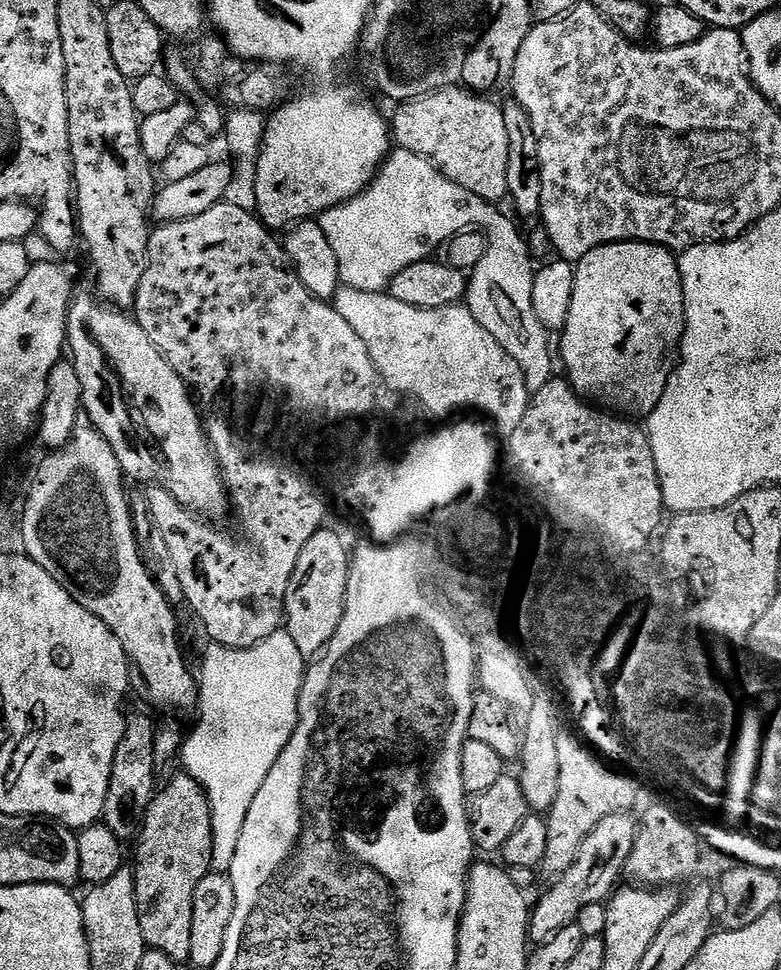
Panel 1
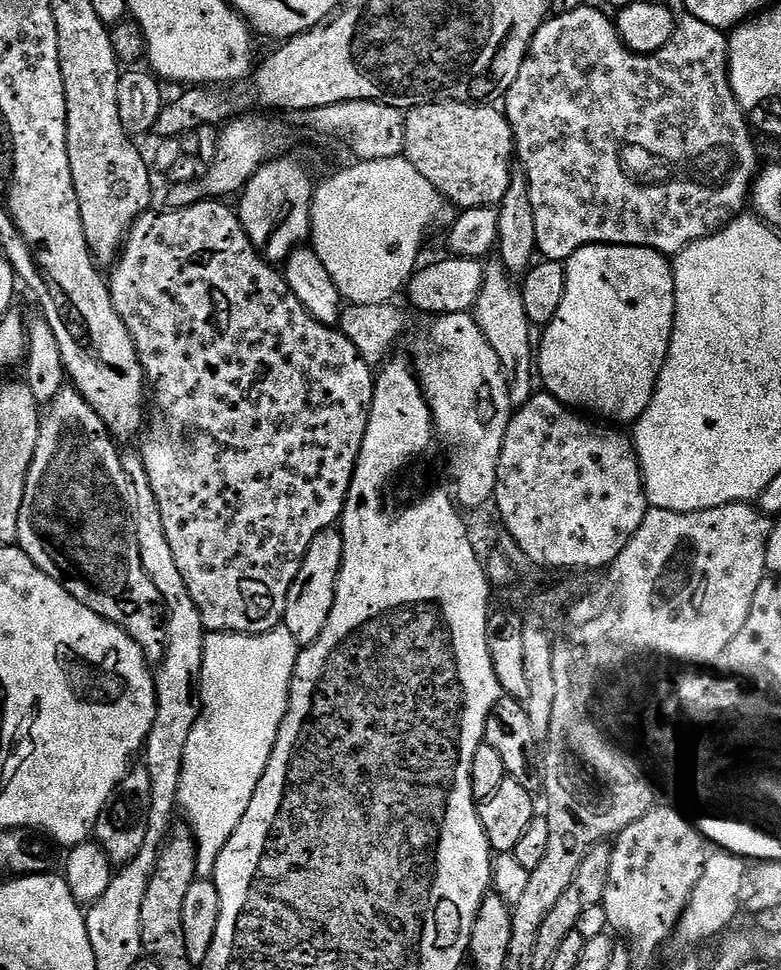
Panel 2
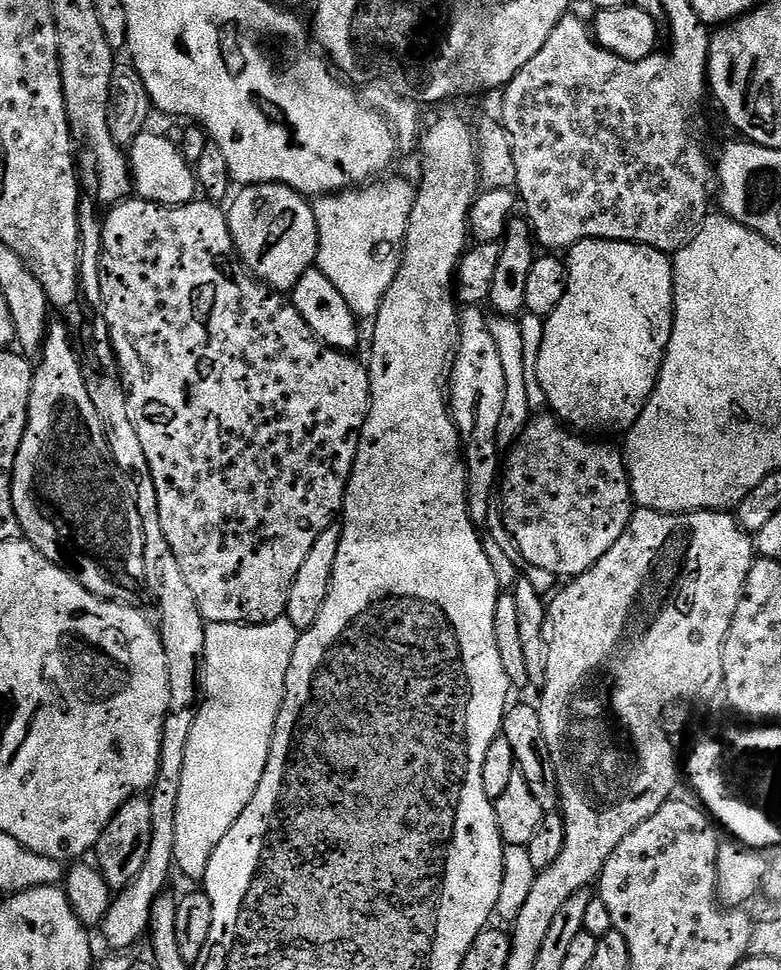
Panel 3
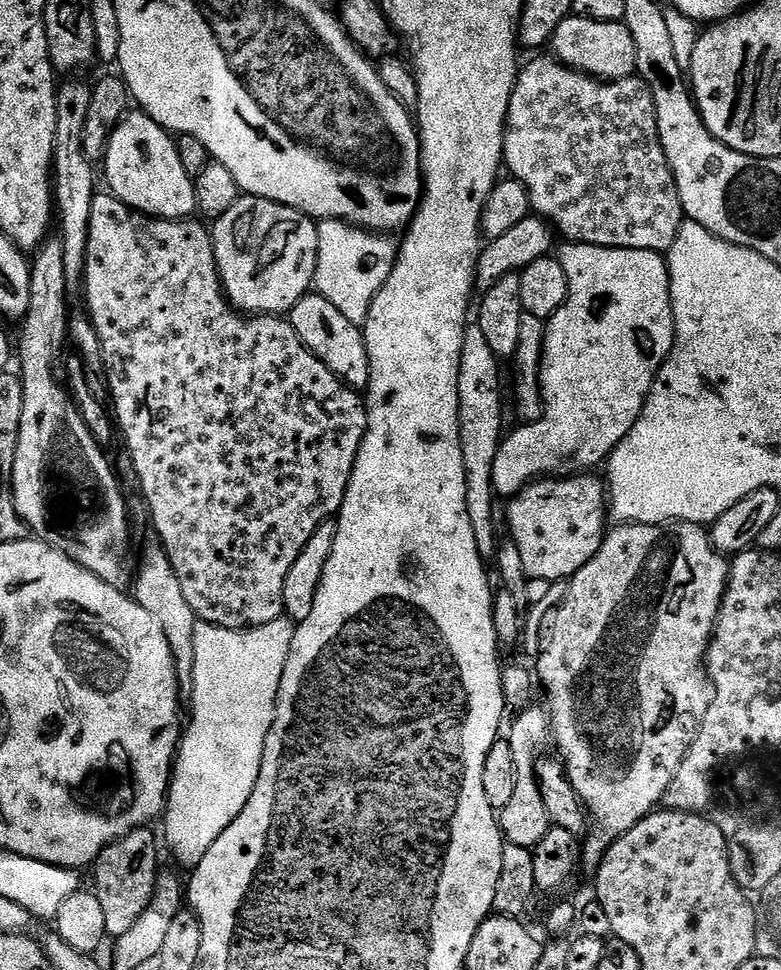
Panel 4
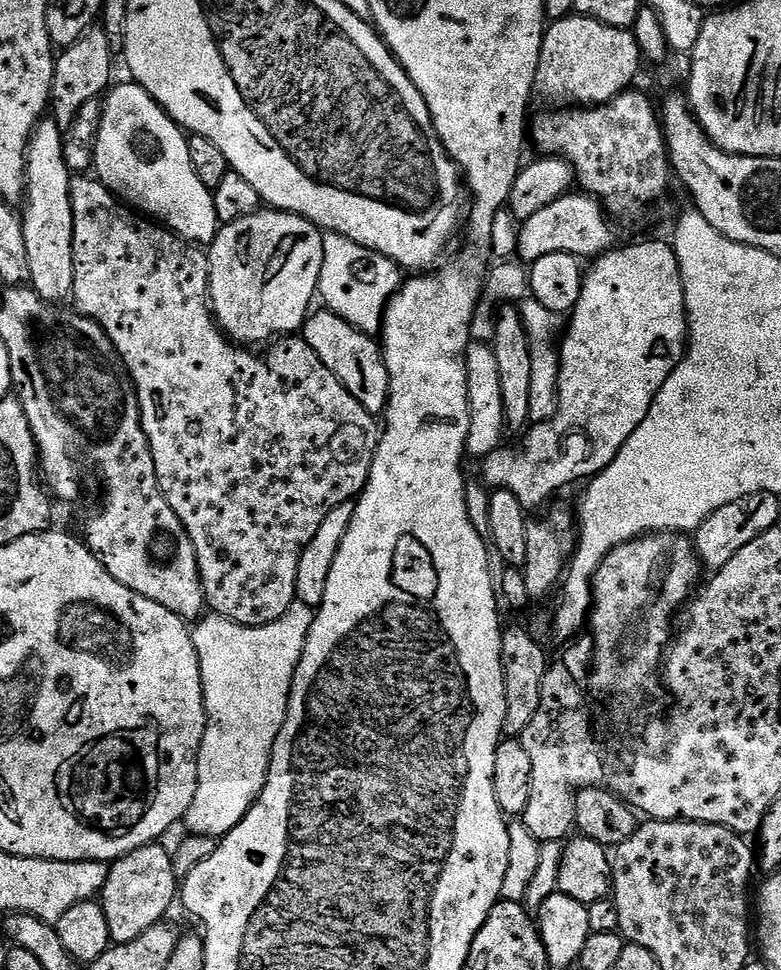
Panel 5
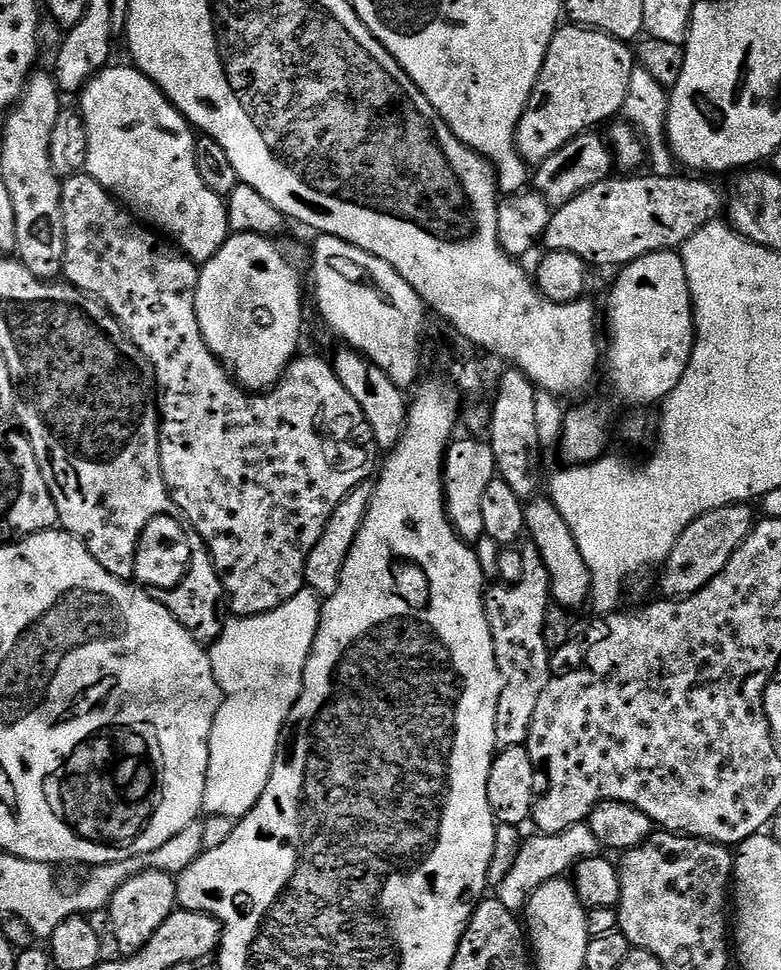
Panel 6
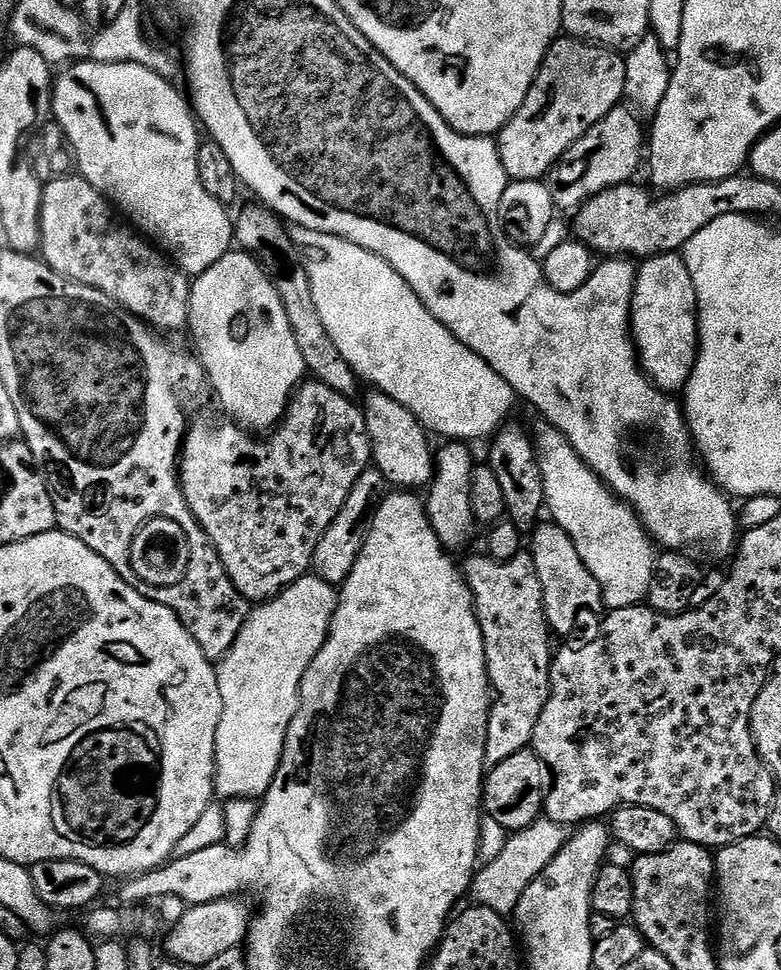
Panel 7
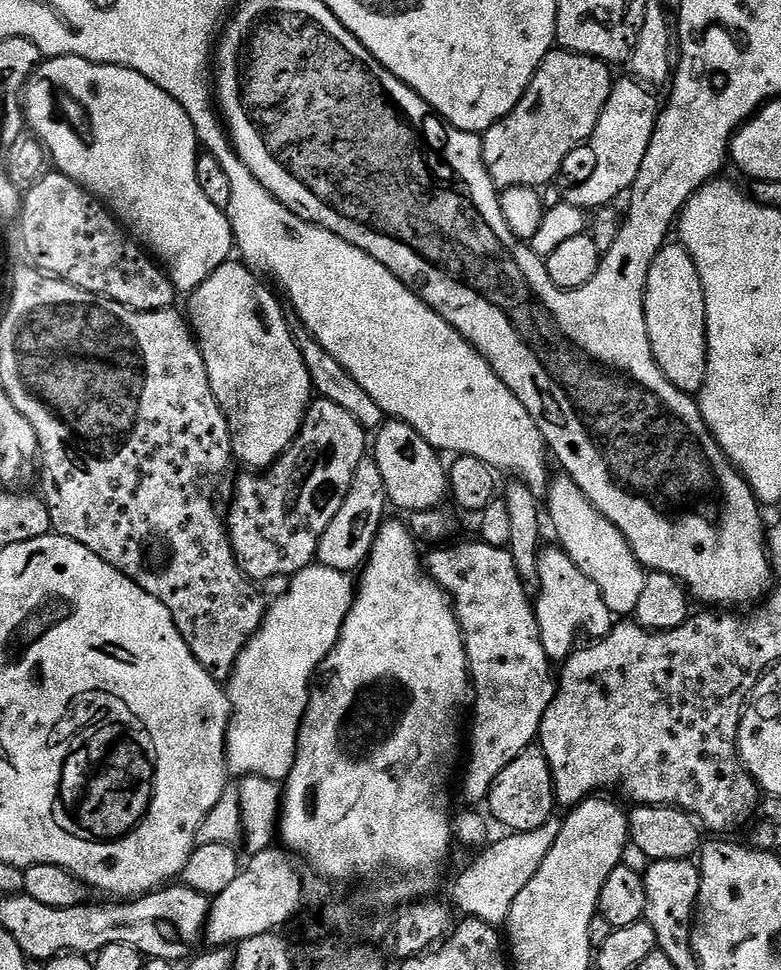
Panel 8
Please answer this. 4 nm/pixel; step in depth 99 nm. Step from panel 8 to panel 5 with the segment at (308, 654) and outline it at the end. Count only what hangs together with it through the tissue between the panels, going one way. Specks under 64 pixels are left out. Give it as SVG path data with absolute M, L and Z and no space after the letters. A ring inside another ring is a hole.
M297 602L282 618L257 628L236 624L226 616L208 614L191 629L194 650L200 663L204 713L208 716L208 725L204 728L200 757L197 760L197 790L194 791L193 802L182 819L196 836L186 837L174 850L172 865L177 877L188 876L198 861L205 861L214 852L217 841L208 836L223 838L227 832L234 830L234 826L242 822L242 818L264 789L268 780L268 764L272 760L272 747L288 713L292 679L304 653L304 643L313 615L313 609Z

